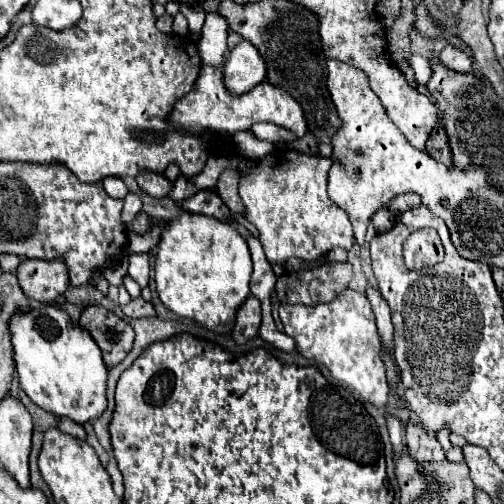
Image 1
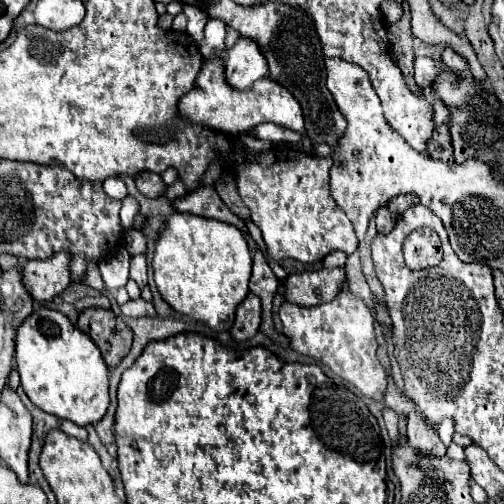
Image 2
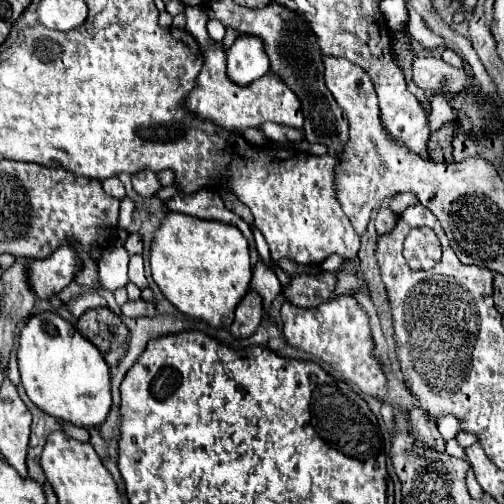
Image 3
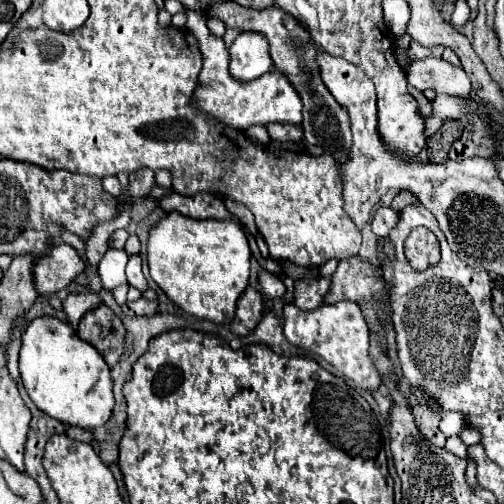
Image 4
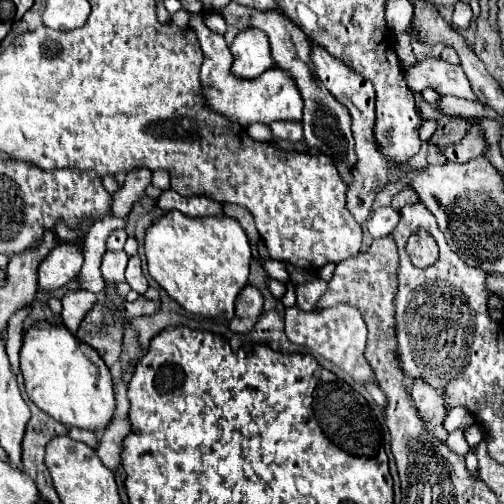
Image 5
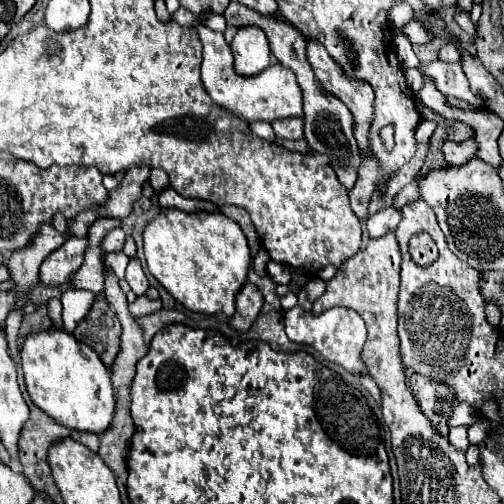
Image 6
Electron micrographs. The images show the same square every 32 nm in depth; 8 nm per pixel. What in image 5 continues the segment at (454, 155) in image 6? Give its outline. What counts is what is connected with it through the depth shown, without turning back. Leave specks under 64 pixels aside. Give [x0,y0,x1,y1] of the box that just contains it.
[454,122,486,162]

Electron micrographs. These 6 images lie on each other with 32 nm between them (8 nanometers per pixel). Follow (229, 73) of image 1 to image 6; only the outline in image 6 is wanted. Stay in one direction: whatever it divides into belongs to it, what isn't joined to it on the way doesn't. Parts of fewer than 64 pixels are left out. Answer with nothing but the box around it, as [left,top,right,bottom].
[232,28,272,76]

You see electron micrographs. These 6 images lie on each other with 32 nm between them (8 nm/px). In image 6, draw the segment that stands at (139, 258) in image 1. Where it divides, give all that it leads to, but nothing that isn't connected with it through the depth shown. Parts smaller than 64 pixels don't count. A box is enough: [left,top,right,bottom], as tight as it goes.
[126,258,148,296]

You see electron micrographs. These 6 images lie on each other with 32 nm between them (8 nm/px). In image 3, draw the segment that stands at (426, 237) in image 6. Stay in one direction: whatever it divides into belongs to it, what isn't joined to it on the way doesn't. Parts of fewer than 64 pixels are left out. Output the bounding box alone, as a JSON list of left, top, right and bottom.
[404,228,440,270]

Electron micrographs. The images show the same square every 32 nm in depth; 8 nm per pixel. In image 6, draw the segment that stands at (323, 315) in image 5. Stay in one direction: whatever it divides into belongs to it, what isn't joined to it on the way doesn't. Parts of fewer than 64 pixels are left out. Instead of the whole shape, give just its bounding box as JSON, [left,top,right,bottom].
[284,306,368,378]

